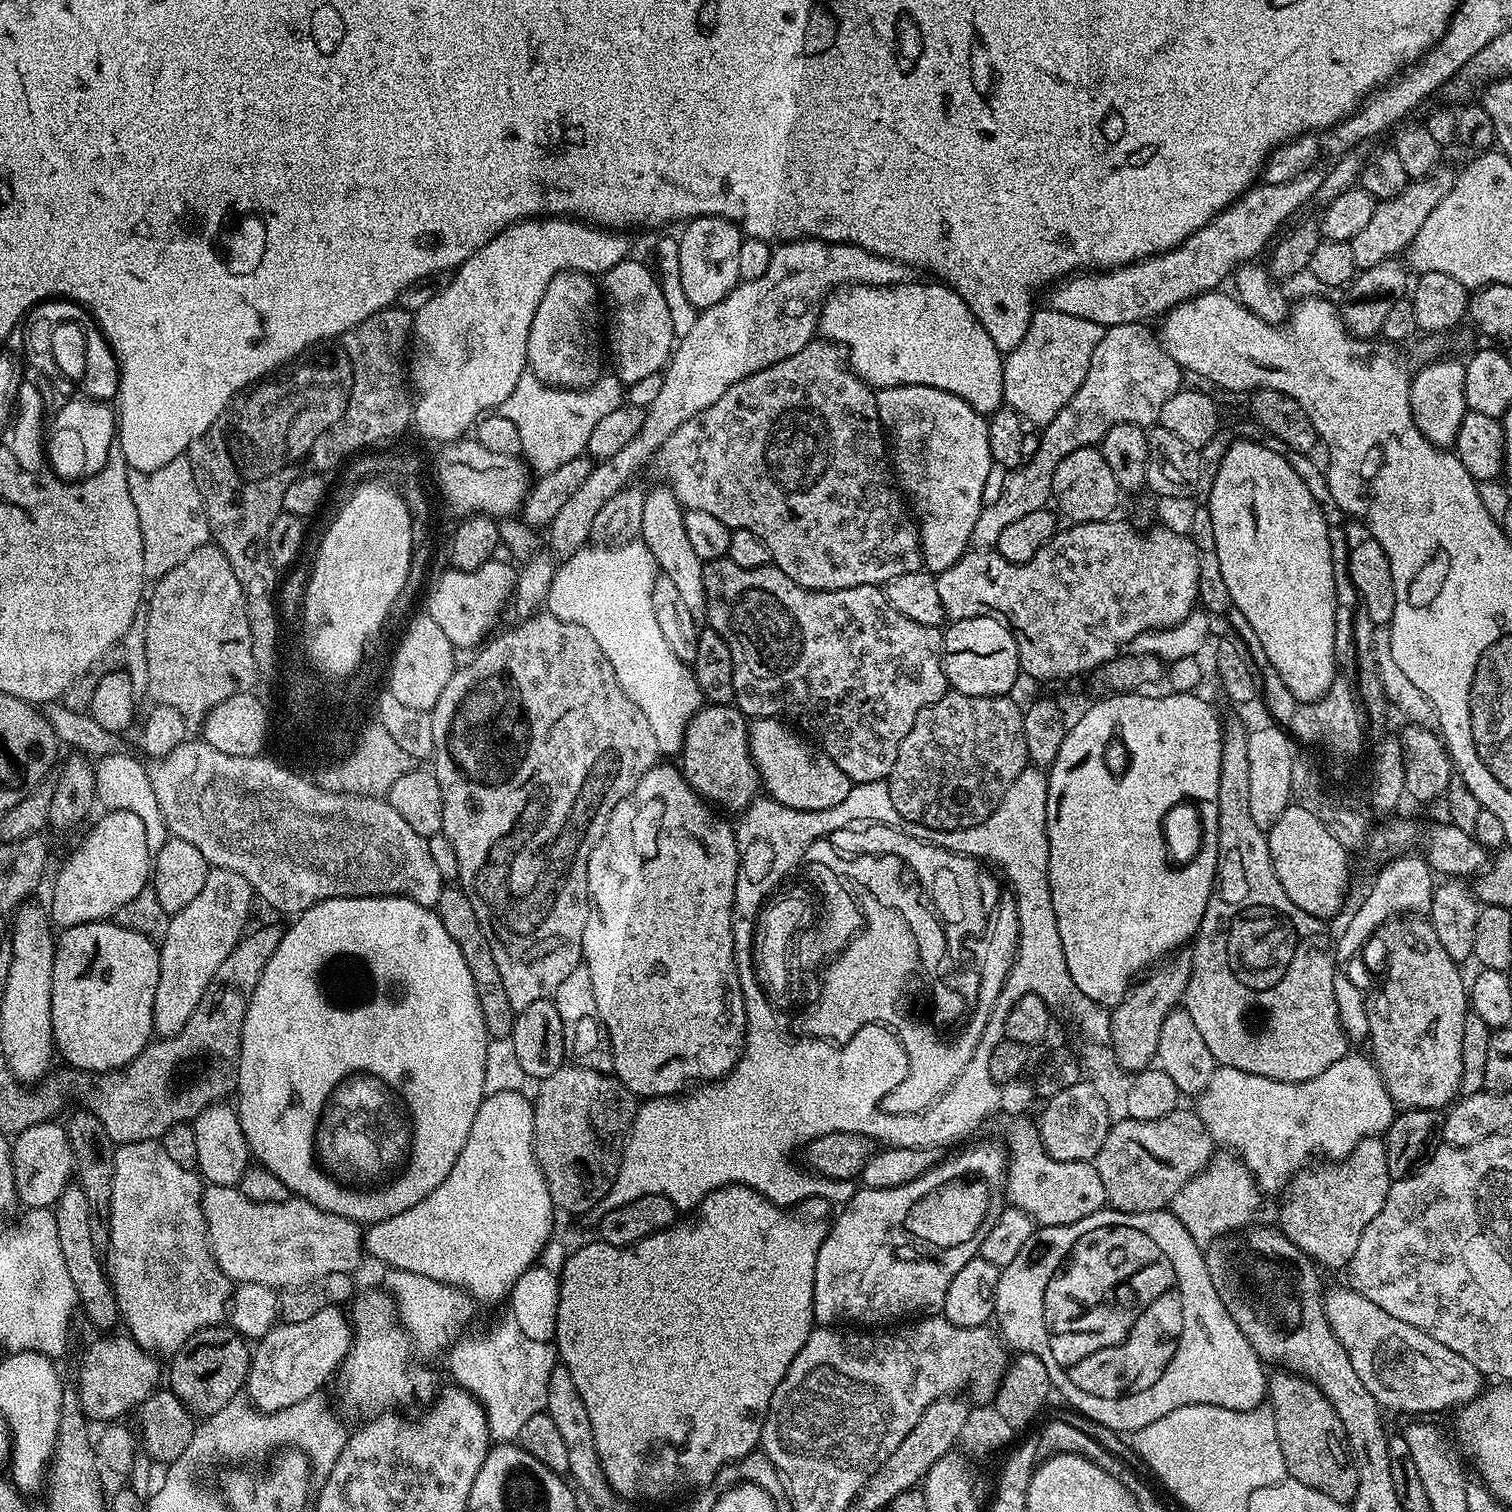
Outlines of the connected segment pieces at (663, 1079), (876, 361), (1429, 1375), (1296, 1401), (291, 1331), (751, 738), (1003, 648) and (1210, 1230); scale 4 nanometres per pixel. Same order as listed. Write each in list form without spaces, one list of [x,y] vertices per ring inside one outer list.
[[[668,762],[657,763],[642,778],[642,782],[638,782],[638,786],[634,786],[634,790],[626,798],[622,798],[622,802],[618,802],[618,806],[614,806],[614,810],[610,814],[610,822],[606,822],[606,830],[602,834],[602,838],[594,846],[594,850],[590,854],[590,862],[588,863],[588,899],[590,901],[590,918],[586,922],[586,930],[582,930],[582,950],[584,951],[582,963],[590,970],[590,978],[594,981],[594,999],[598,1001],[598,1014],[602,1014],[602,1022],[606,1026],[606,1030],[610,1034],[610,1046],[614,1054],[614,1066],[612,1072],[616,1079],[623,1082],[637,1098],[655,1098],[658,1096],[678,1096],[685,1090],[691,1089],[693,1086],[699,1085],[701,1082],[711,1082],[727,1076],[729,1070],[740,1060],[740,1053],[744,1051],[744,999],[742,998],[742,986],[740,985],[740,975],[736,969],[734,962],[734,934],[732,933],[732,907],[734,906],[734,886],[738,878],[738,866],[740,865],[740,855],[738,854],[738,846],[736,845],[736,830],[730,823],[727,824],[720,816],[715,816],[711,812],[713,809],[709,807],[705,801],[700,799],[698,793],[690,787],[686,782],[686,778],[680,772],[679,767],[672,768]]]
[[[943,282],[932,284],[850,284],[828,293],[820,305],[818,332],[825,340],[846,350],[846,359],[853,372],[873,389],[893,388],[903,384],[934,386],[962,398],[975,412],[991,414],[1004,404],[1004,356],[994,346],[990,334],[974,318],[970,306]]]
[[[1350,1286],[1344,1288],[1332,1288],[1323,1293],[1322,1301],[1324,1313],[1330,1322],[1330,1330],[1342,1342],[1346,1348],[1346,1354],[1350,1354],[1350,1362],[1358,1373],[1358,1378],[1365,1384],[1366,1390],[1374,1394],[1374,1398],[1381,1406],[1381,1409],[1392,1412],[1416,1412],[1412,1414],[1428,1414],[1424,1412],[1444,1412],[1447,1408],[1459,1409],[1468,1404],[1476,1396],[1479,1396],[1485,1387],[1485,1377],[1462,1354],[1450,1350],[1442,1342],[1430,1338],[1422,1330],[1410,1326],[1406,1322],[1398,1322],[1394,1314],[1386,1314],[1382,1306],[1374,1306],[1370,1298],[1362,1298]]]
[[[1287,1370],[1273,1372],[1276,1373],[1271,1373],[1266,1400],[1278,1430],[1285,1473],[1291,1479],[1326,1494],[1326,1498],[1334,1498],[1334,1502],[1351,1505],[1358,1494],[1358,1470],[1348,1448],[1342,1418],[1338,1418],[1334,1406],[1326,1394],[1318,1390],[1315,1382]]]
[[[343,1307],[318,1310],[306,1322],[277,1323],[261,1340],[255,1341],[247,1399],[256,1411],[270,1413],[317,1395],[320,1387],[335,1377],[351,1345],[352,1321]]]
[[[761,716],[748,726],[748,755],[760,775],[763,791],[782,806],[794,810],[830,810],[830,806],[838,806],[850,794],[853,782],[815,743],[807,742],[812,743],[779,718]]]
[[[975,616],[951,621],[943,633],[944,673],[955,691],[971,696],[1007,696],[1013,691],[1011,688],[1022,673],[1018,646],[1007,624]]]
[[[1220,1150],[1209,1160],[1208,1166],[1199,1174],[1188,1180],[1178,1194],[1174,1194],[1170,1210],[1186,1226],[1196,1243],[1207,1246],[1217,1236],[1226,1236],[1241,1231],[1253,1223],[1256,1207],[1260,1204],[1262,1193],[1256,1180],[1244,1163],[1235,1154]]]

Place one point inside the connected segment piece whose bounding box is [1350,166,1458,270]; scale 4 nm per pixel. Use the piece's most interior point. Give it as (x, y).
(1395, 223)

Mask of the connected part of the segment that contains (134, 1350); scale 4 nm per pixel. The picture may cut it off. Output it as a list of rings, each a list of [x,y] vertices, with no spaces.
[[[108,1334],[105,1340],[96,1340],[93,1342],[92,1345],[89,1346],[88,1349],[84,1352],[84,1361],[80,1364],[80,1381],[75,1385],[76,1389],[78,1390],[78,1394],[80,1395],[80,1401],[82,1402],[82,1410],[84,1411],[85,1416],[88,1417],[89,1421],[96,1422],[96,1420],[104,1420],[102,1422],[116,1422],[119,1421],[121,1418],[120,1416],[124,1416],[127,1414],[128,1411],[139,1409],[141,1402],[147,1398],[148,1396],[152,1395],[154,1389],[157,1387],[156,1384],[159,1382],[161,1383],[162,1380],[162,1364],[160,1368],[160,1364],[155,1355],[153,1353],[148,1352],[142,1346],[138,1346],[134,1341],[132,1341],[132,1337],[127,1334],[121,1334],[121,1336],[112,1336],[116,1334]]]

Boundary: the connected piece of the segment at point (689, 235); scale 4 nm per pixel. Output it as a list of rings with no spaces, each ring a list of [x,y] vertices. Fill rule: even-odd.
[[[697,216],[695,220],[687,221],[683,225],[684,233],[679,233],[680,249],[678,259],[682,265],[682,290],[686,290],[686,298],[697,310],[703,310],[722,302],[730,290],[734,290],[741,283],[738,274],[738,246],[742,239],[742,233],[732,221],[721,216]]]

